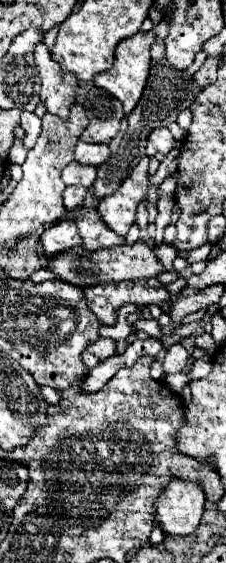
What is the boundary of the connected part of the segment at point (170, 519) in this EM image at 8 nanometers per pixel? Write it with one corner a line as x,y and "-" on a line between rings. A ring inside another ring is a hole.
174,478
158,496
156,522
166,534
190,534
200,522
204,502
206,496
202,494
202,486
194,486
194,482
182,482
182,478

